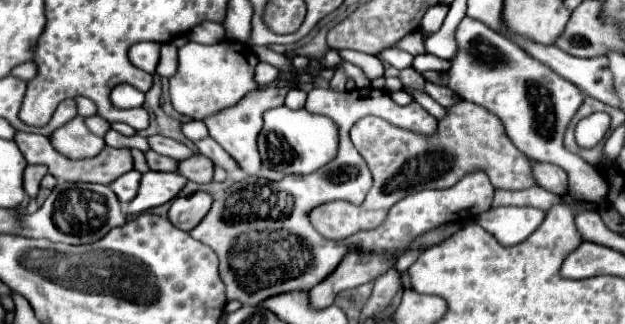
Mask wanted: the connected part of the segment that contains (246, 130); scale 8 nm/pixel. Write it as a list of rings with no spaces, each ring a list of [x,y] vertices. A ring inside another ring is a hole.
[[[277,86],[277,88],[265,88],[265,90],[259,88],[259,90],[249,92],[245,98],[241,98],[235,106],[219,110],[217,114],[211,114],[203,120],[205,126],[209,128],[209,136],[227,154],[231,154],[237,160],[237,164],[243,168],[245,174],[255,174],[261,166],[261,158],[259,158],[259,152],[257,152],[257,136],[259,136],[261,126],[263,126],[263,114],[269,108],[283,106],[283,100],[285,100],[287,92],[289,92],[289,86]]]

